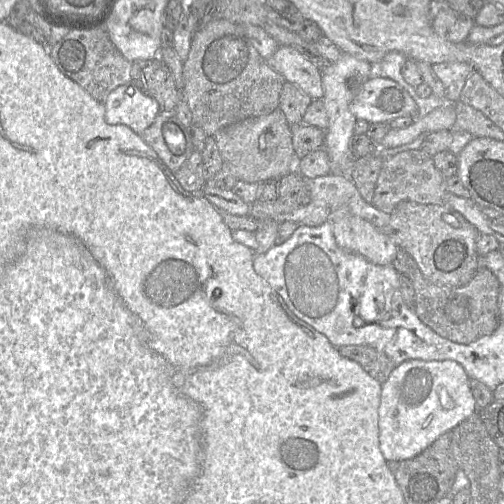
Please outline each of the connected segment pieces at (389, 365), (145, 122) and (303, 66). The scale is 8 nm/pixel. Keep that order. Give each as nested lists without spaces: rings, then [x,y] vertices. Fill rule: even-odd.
[[[346,345],[338,348],[339,353],[358,364],[376,381],[383,384],[397,366],[382,352],[367,345]]]
[[[133,82],[110,92],[104,108],[107,124],[125,125],[140,136],[160,113],[158,102],[144,94]]]
[[[279,46],[275,53],[265,60],[286,82],[297,86],[312,100],[323,98],[322,71],[295,49]]]

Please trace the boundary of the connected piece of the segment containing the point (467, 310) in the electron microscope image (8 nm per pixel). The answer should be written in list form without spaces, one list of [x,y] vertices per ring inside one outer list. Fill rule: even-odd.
[[[398,248],[391,265],[412,281],[415,290],[414,310],[419,319],[438,335],[459,344],[470,344],[497,329],[500,323],[498,296],[502,286],[487,268],[480,267],[466,285],[451,287],[428,280],[413,257],[402,248]]]

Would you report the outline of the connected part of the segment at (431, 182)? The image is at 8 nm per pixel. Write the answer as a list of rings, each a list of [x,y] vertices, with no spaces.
[[[421,149],[407,150],[383,159],[372,204],[380,211],[390,214],[403,201],[444,204],[447,193],[445,178],[435,166],[433,157]]]

